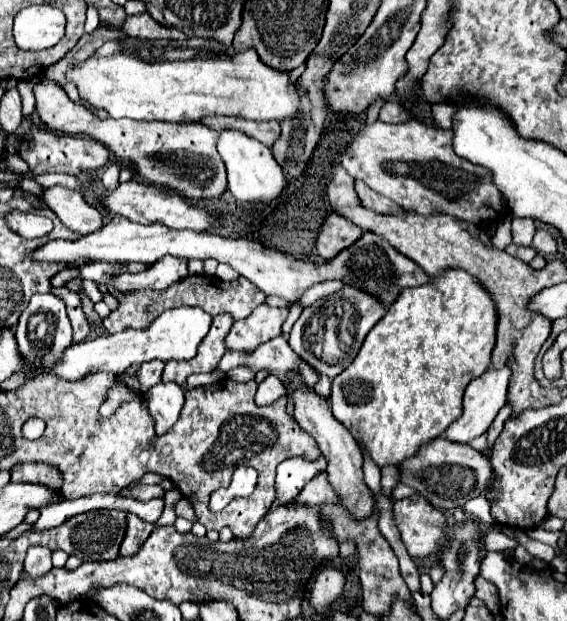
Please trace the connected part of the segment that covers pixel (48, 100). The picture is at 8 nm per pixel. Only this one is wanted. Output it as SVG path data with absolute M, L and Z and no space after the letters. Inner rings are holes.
M38 82L34 86L34 96L36 96L36 110L48 128L70 136L82 132L84 136L104 144L118 162L128 164L134 170L134 174L144 178L144 182L174 190L182 198L192 202L218 198L220 194L226 192L226 168L216 150L220 130L208 128L202 122L172 124L158 120L140 122L128 118L100 120L84 104L72 102L64 94L64 90L54 82Z

